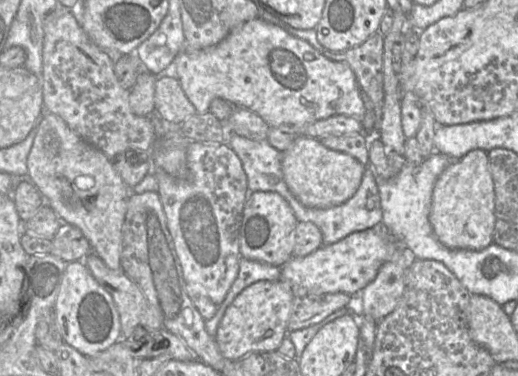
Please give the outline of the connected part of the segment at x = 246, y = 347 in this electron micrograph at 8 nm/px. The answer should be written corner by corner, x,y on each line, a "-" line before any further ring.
282,280
258,281
241,291
220,321
215,341
225,359
239,360
253,352
277,351
287,336
293,292

